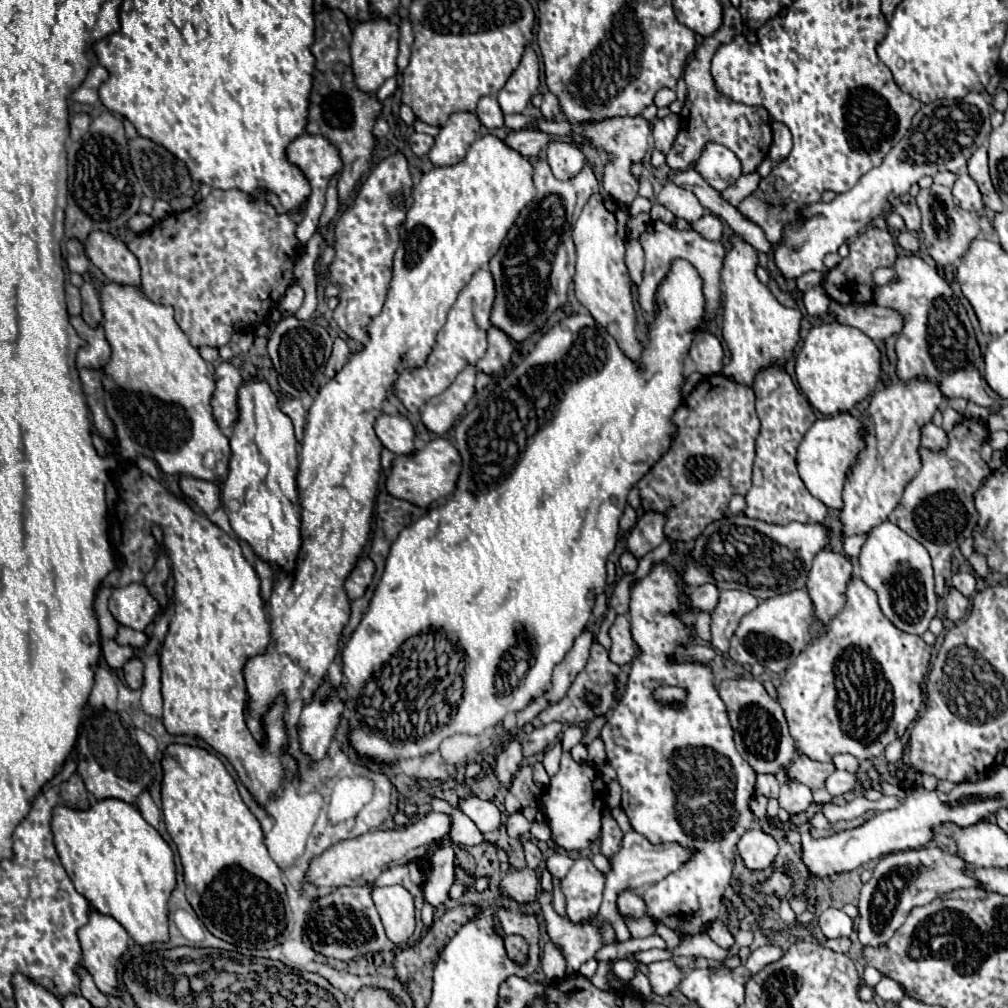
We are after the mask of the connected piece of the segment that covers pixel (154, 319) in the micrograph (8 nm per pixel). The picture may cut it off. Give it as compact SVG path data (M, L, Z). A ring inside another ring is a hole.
M110 283L100 293L104 311L104 331L112 347L112 357L104 365L104 401L110 419L116 425L122 457L146 455L154 457L164 473L190 475L204 481L220 483L228 477L230 443L212 413L212 395L216 389L214 373L200 357L198 349L190 345L188 337L180 331L172 307L156 305L146 299L136 287L122 287ZM200 451L214 451L218 457L216 469L206 471L200 465Z

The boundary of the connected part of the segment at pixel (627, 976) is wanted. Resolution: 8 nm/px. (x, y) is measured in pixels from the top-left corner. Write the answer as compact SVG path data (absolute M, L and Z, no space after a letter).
M624 959L624 961L616 961L612 965L612 969L614 969L616 977L620 977L624 981L630 981L630 979L634 979L634 975L638 971L638 965L634 961L630 961L630 959Z

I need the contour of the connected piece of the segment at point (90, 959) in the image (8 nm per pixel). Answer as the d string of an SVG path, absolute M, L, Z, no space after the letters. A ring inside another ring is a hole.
M90 911L90 921L88 921L88 925L84 925L78 931L78 937L80 937L82 951L84 951L82 965L94 977L96 987L104 995L120 997L120 989L118 989L118 965L120 958L124 955L124 951L128 949L128 933L124 931L124 927L120 923L116 923L116 919L112 919L108 915L100 915L96 911Z

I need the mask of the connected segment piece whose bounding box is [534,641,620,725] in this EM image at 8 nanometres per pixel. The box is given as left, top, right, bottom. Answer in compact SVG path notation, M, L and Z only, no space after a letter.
M592 643L592 649L590 649L590 657L588 657L588 663L586 667L576 675L576 679L572 681L568 693L564 699L560 699L558 703L554 703L552 707L544 709L534 725L546 725L550 721L560 721L560 723L566 723L566 725L578 725L578 723L584 723L584 721L592 721L596 717L604 717L608 711L612 711L616 707L616 681L618 681L618 673L620 673L620 667L614 665L610 659L608 659L608 651L600 645L600 643Z

